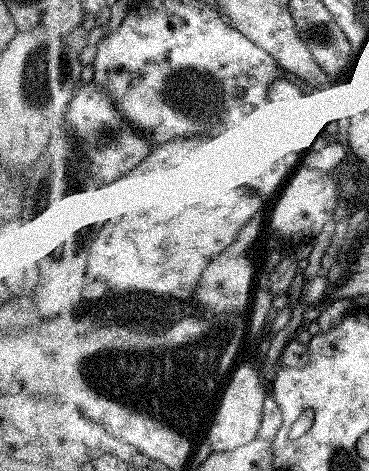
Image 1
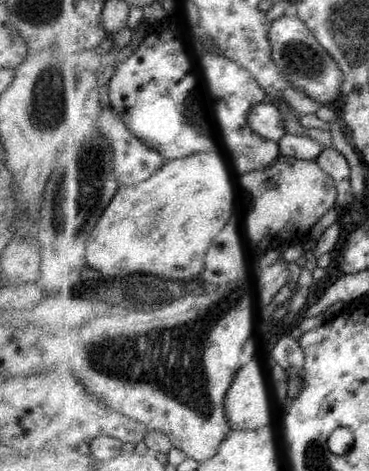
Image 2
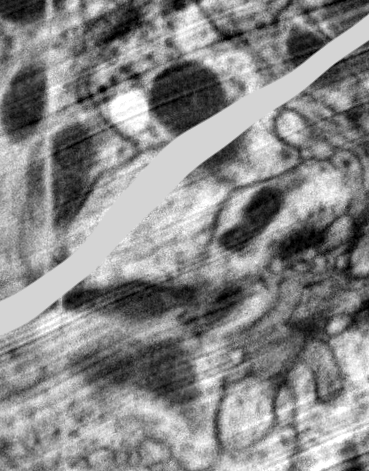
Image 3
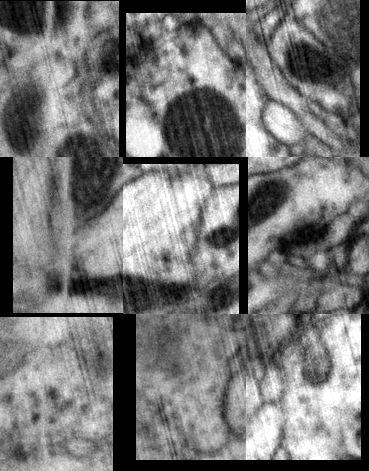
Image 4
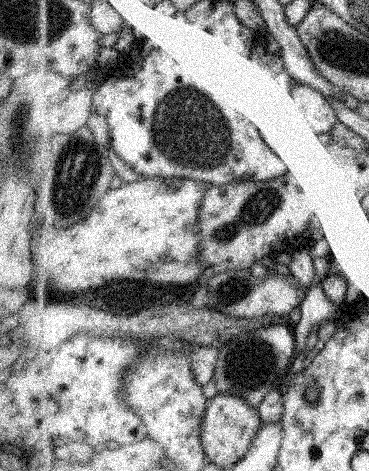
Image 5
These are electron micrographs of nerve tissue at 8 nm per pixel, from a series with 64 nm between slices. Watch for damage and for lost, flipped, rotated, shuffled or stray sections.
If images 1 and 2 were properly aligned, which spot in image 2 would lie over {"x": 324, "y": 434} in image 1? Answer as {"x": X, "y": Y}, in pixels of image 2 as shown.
{"x": 297, "y": 428}

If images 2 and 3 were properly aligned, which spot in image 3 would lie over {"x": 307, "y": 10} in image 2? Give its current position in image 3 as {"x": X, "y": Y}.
{"x": 312, "y": 0}

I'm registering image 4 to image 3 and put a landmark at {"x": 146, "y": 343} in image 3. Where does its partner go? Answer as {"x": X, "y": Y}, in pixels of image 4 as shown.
{"x": 153, "y": 325}

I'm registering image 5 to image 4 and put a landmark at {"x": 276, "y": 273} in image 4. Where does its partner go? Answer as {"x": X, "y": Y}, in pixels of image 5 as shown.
{"x": 266, "y": 280}

